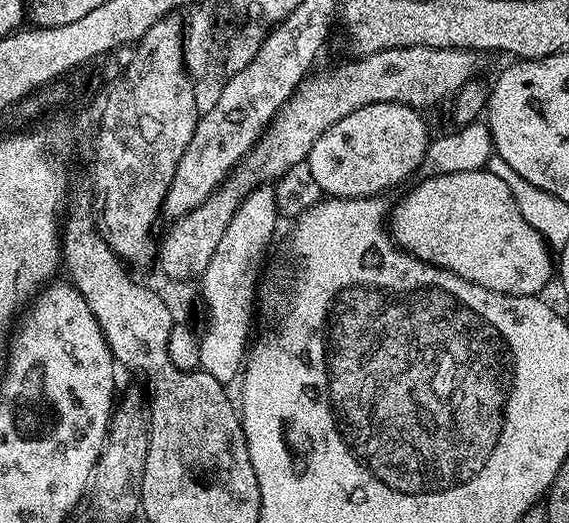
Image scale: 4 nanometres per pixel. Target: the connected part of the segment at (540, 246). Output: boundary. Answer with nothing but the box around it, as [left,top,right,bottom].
[389,169,553,296]

